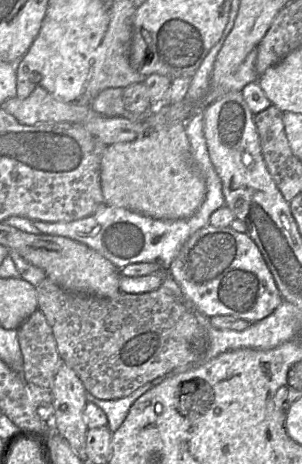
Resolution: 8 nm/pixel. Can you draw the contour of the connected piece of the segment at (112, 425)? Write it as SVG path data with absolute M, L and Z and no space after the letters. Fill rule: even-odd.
M166 374L155 378L153 381L139 387L130 395L118 399L103 400L93 396L86 390L85 397L87 402L92 402L100 407L106 414L108 419L107 427L111 432L115 432L125 420L131 405L144 393L151 388L159 385L166 378Z

